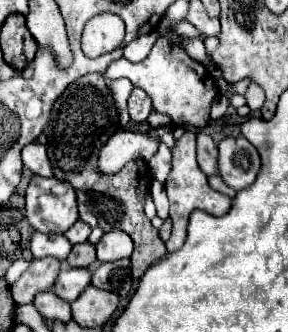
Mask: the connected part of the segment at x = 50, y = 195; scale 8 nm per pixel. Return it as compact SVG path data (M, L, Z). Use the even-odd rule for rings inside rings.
M34 176L32 182L26 188L26 218L30 222L30 226L36 230L30 242L30 250L34 254L34 258L44 258L44 256L52 256L58 260L64 260L70 254L72 244L62 236L66 230L70 230L70 226L74 226L74 222L78 220L78 208L76 208L76 192L70 184L66 184L64 194L56 194L56 188L60 186L58 178L42 178L42 176Z

